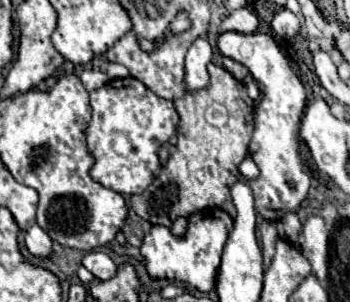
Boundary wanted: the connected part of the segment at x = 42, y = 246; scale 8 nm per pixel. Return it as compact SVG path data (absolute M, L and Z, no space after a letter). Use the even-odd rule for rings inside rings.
M33 225L25 233L25 245L27 245L27 251L31 255L39 257L39 259L53 257L53 241L51 241L51 237L39 225Z

